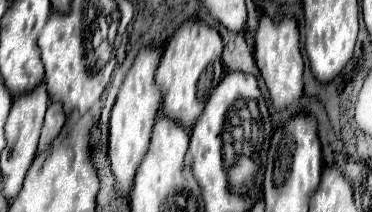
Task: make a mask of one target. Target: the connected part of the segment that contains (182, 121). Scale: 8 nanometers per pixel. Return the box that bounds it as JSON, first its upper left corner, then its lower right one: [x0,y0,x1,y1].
[156,20,224,130]

